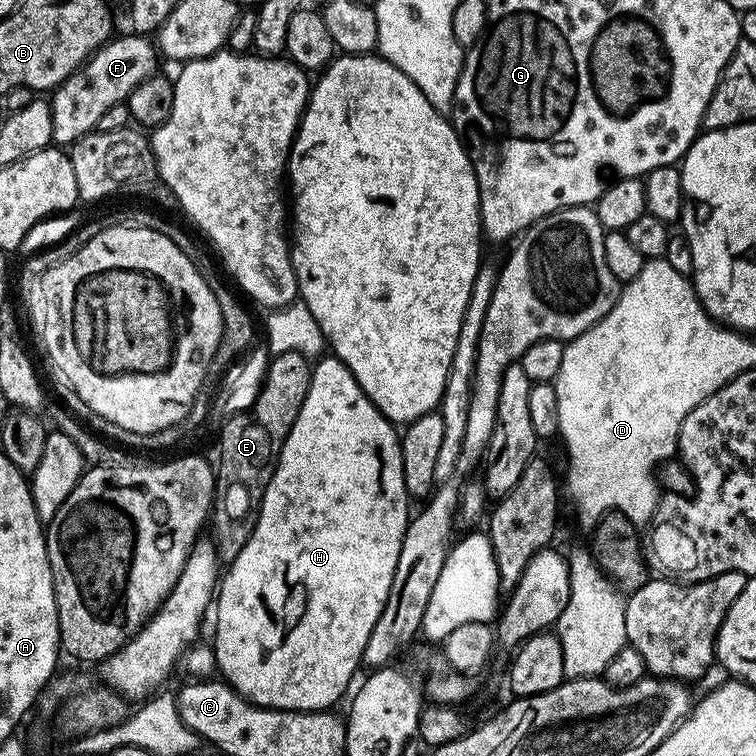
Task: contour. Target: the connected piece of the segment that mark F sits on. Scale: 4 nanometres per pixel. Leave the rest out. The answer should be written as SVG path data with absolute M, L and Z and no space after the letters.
M127 35L103 44L51 93L52 139L57 145L71 146L88 133L95 132L98 118L102 118L110 106L125 103L130 93L157 71L157 45L147 35Z

